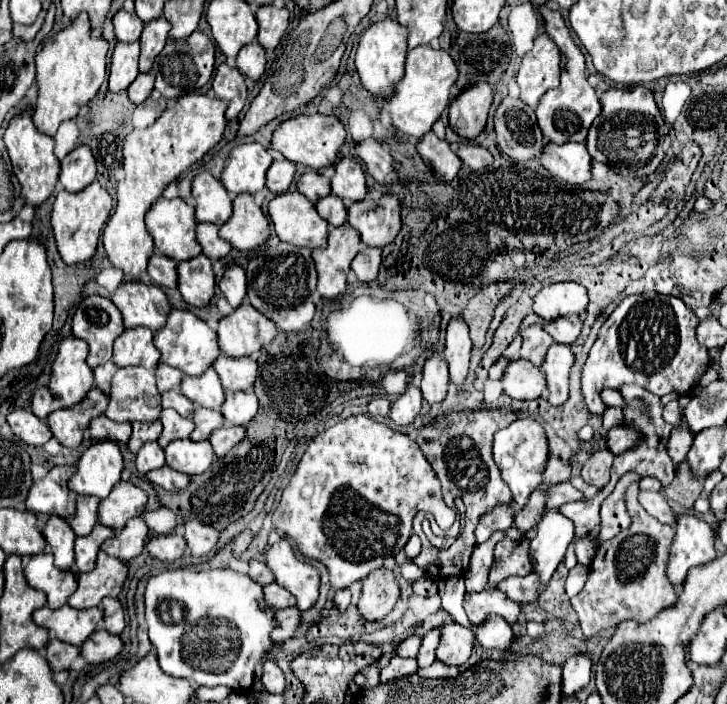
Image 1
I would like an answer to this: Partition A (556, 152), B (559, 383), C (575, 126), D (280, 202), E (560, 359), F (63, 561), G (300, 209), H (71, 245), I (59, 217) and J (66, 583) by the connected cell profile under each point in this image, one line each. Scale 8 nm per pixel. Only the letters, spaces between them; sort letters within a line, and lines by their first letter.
A
B E
C
D G
F
H I
J

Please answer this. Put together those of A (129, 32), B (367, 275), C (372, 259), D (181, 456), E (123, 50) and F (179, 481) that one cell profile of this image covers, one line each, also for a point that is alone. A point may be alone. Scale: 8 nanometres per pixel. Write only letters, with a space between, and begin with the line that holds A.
A
B C
D
E
F

